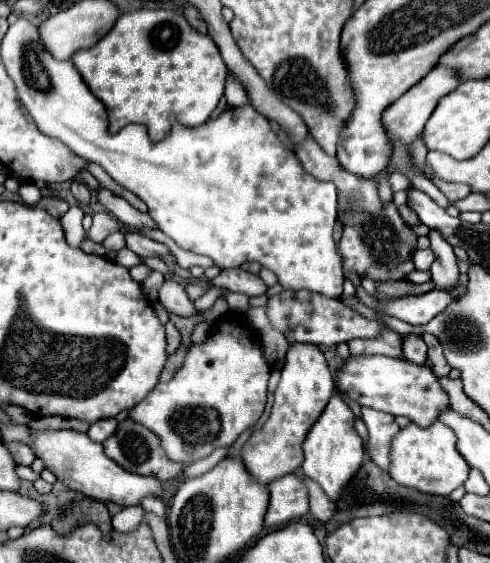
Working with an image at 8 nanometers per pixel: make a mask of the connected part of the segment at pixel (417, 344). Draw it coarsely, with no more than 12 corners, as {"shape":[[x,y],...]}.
{"shape":[[421,336],[403,340],[403,358],[415,364],[427,362],[427,344]]}

